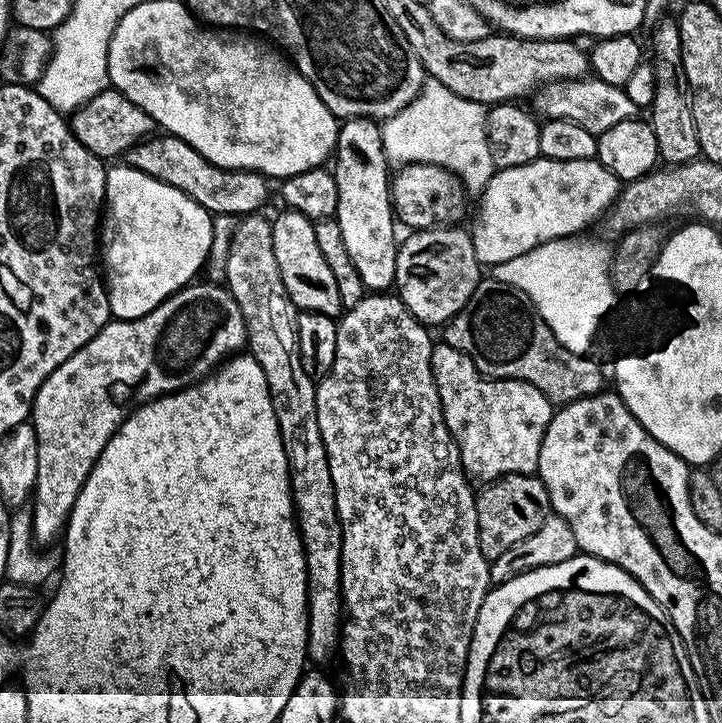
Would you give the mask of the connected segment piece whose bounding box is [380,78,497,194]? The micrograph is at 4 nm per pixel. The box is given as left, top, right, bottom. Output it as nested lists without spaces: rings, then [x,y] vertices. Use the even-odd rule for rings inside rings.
[[[425,79],[420,92],[398,114],[383,121],[384,153],[393,165],[433,164],[450,170],[464,183],[465,193],[479,194],[497,171],[488,145],[488,108],[446,90],[442,82]]]

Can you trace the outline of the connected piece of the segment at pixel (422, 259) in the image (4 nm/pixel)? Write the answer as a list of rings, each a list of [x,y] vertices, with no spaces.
[[[464,226],[421,228],[399,241],[396,249],[395,295],[425,326],[443,326],[466,306],[470,294],[480,285],[482,265],[474,254],[471,231]]]

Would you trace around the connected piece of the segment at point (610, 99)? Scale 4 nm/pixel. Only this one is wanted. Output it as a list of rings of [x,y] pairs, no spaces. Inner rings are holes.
[[[595,78],[556,80],[545,84],[531,97],[530,104],[537,117],[545,121],[569,120],[595,137],[610,130],[610,126],[618,126],[618,122],[634,120],[638,116],[638,107],[627,97],[624,88],[610,86]]]

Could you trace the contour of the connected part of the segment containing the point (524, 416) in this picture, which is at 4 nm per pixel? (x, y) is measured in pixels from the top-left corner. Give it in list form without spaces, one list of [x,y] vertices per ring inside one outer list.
[[[443,342],[437,343],[435,347],[433,347],[432,373],[436,379],[436,389],[438,390],[438,398],[440,399],[440,405],[442,406],[444,421],[460,451],[460,461],[464,467],[464,474],[473,485],[483,486],[492,480],[497,480],[499,476],[509,476],[510,474],[526,474],[527,476],[531,476],[536,472],[538,454],[542,450],[542,438],[546,434],[546,426],[550,426],[554,411],[554,405],[546,398],[546,394],[542,394],[542,390],[538,390],[533,384],[527,384],[525,380],[497,380],[495,378],[483,376],[482,373],[476,369],[475,362],[466,354],[454,350],[454,346],[450,346]]]

